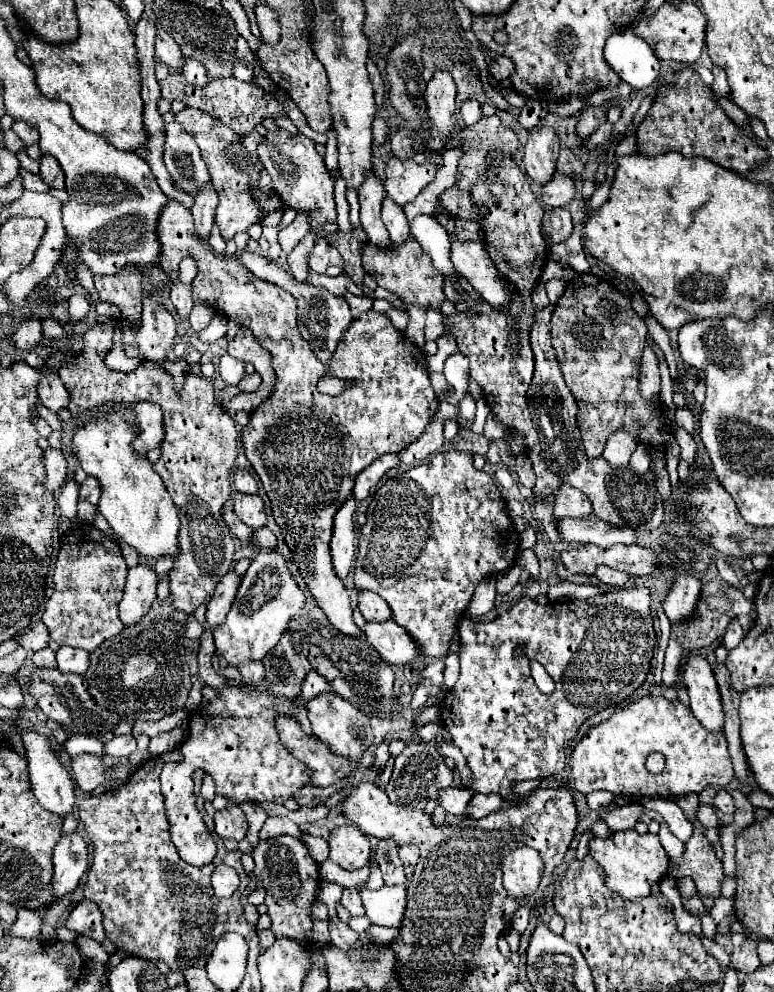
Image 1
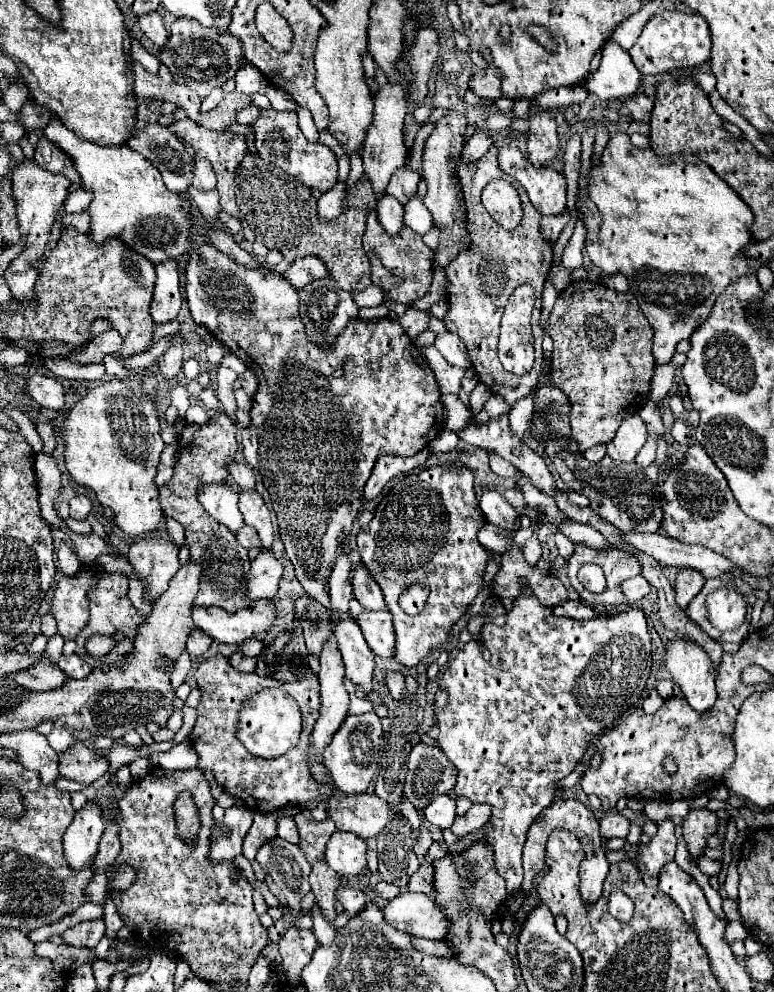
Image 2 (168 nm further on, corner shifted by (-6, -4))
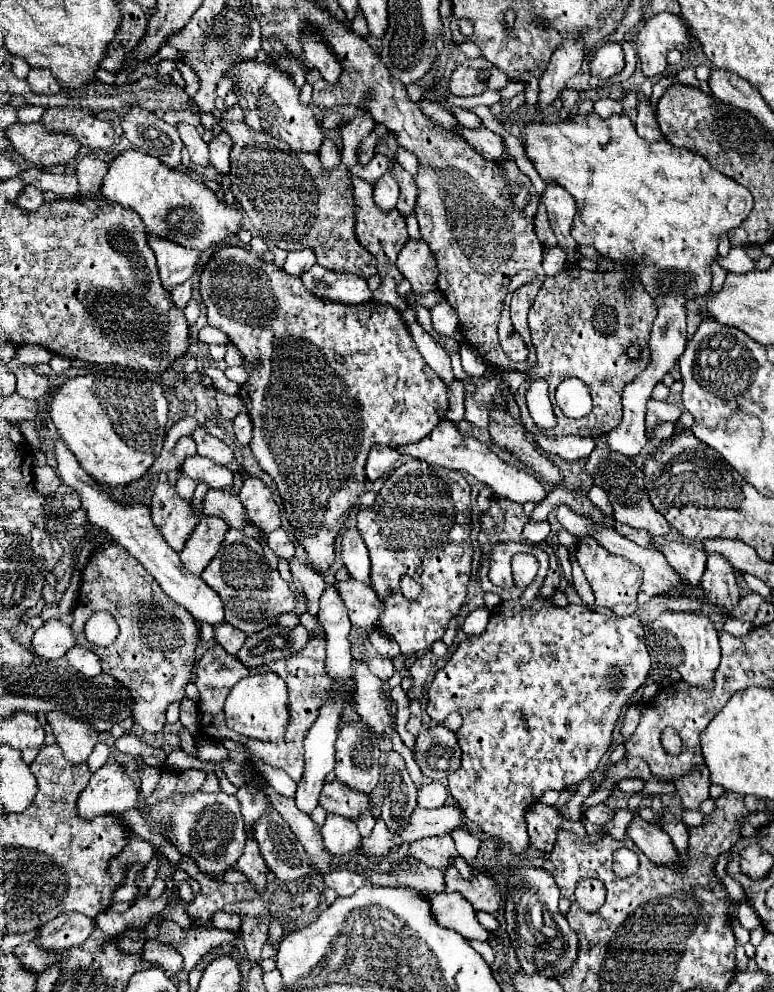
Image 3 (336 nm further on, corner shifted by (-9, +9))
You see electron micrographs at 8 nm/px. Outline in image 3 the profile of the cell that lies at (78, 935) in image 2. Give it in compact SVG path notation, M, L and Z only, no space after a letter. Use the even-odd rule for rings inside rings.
M64 913L42 927L38 941L46 951L66 951L70 947L82 945L86 937L92 935L94 927L96 921L92 917L82 913Z

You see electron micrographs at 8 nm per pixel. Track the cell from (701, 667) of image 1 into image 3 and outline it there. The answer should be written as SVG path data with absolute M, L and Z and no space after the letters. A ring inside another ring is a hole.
M666 611L648 629L648 651L662 667L676 669L682 679L700 689L714 689L714 673L720 665L718 631L704 615L688 611Z

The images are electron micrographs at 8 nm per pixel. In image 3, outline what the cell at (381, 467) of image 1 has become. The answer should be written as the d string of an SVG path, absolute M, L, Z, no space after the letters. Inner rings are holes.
M374 445L370 449L370 457L366 463L366 477L370 481L380 479L400 459L402 459L402 453L398 453L398 449L386 447L386 445Z

